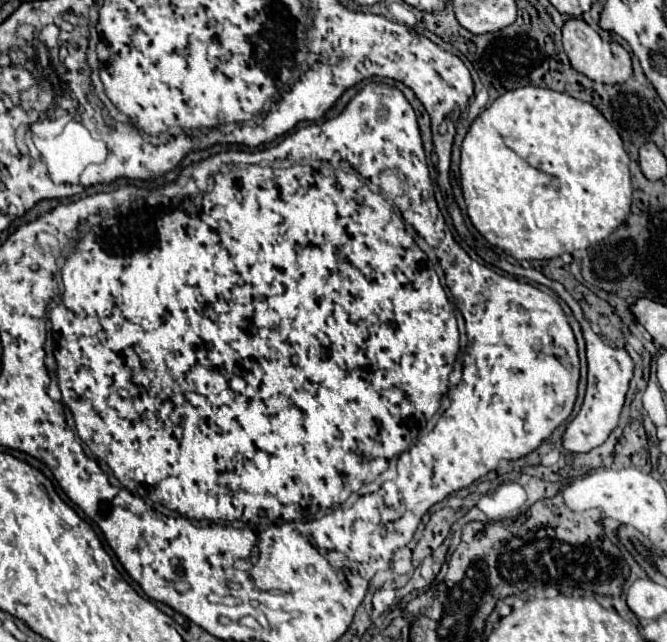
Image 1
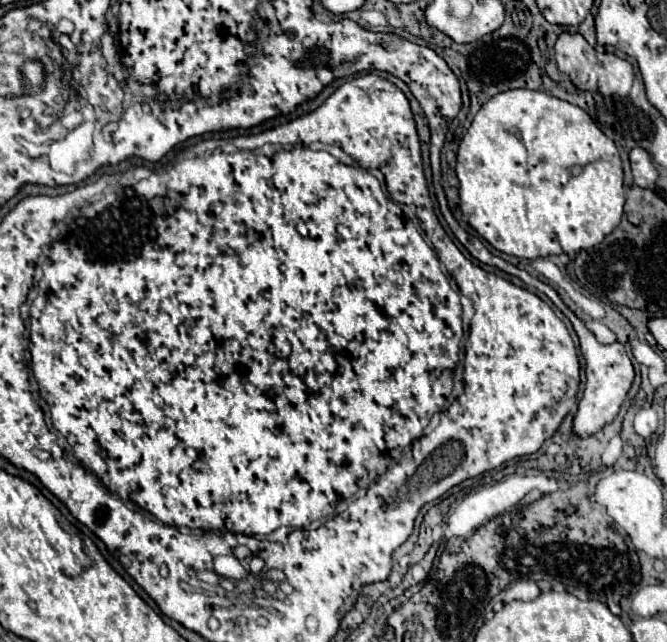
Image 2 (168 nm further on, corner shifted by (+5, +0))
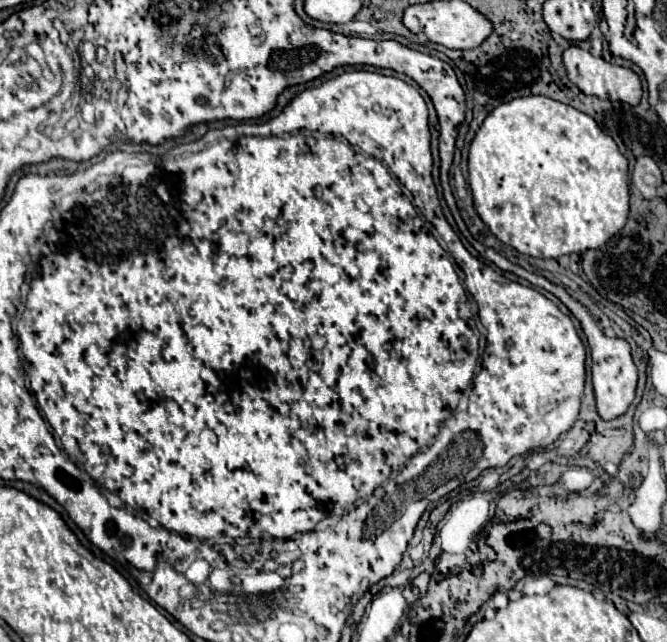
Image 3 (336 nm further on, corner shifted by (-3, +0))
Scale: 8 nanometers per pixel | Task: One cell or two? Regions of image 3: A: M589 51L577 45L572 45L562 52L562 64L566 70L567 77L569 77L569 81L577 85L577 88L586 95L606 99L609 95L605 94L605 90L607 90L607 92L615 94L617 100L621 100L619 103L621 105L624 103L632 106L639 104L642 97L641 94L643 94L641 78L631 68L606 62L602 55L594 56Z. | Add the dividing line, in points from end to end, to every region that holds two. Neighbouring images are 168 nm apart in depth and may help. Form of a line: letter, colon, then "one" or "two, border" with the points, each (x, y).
A: one

